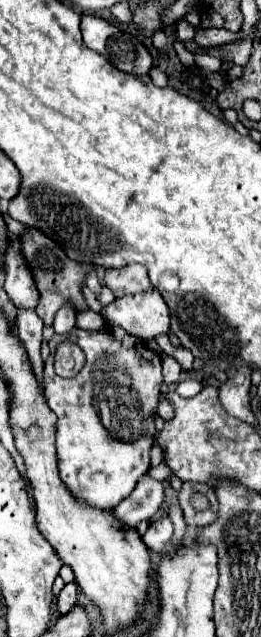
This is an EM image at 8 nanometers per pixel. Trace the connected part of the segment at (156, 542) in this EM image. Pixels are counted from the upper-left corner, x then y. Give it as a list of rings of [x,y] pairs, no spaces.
[[[158,517],[158,519],[154,519],[154,521],[150,523],[150,527],[148,527],[148,531],[142,535],[142,539],[144,539],[144,543],[146,543],[150,549],[154,549],[154,551],[158,551],[158,553],[164,553],[164,551],[168,549],[168,543],[170,543],[172,533],[174,533],[172,521],[170,521],[168,517]]]

